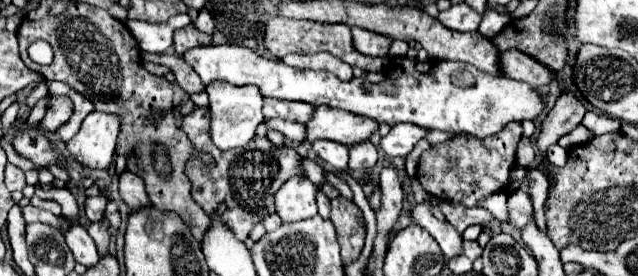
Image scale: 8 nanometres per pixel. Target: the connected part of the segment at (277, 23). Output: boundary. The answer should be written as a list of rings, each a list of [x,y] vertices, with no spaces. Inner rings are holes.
[[[276,16],[268,20],[266,24],[266,48],[276,56],[284,58],[288,54],[314,54],[314,52],[330,52],[332,56],[344,60],[350,66],[360,66],[364,72],[384,72],[388,58],[372,58],[368,56],[368,68],[366,68],[366,56],[358,54],[358,50],[352,44],[352,34],[348,24],[326,24],[326,22],[312,22],[312,20],[294,20]]]

